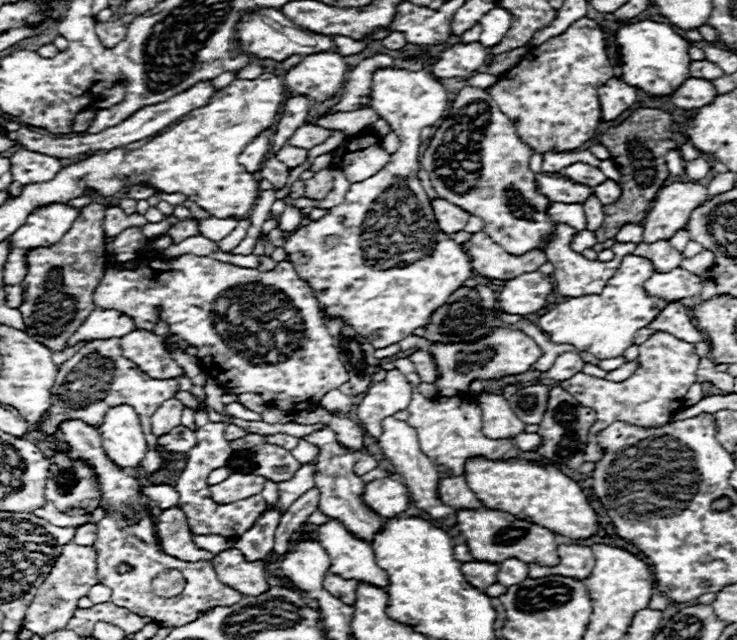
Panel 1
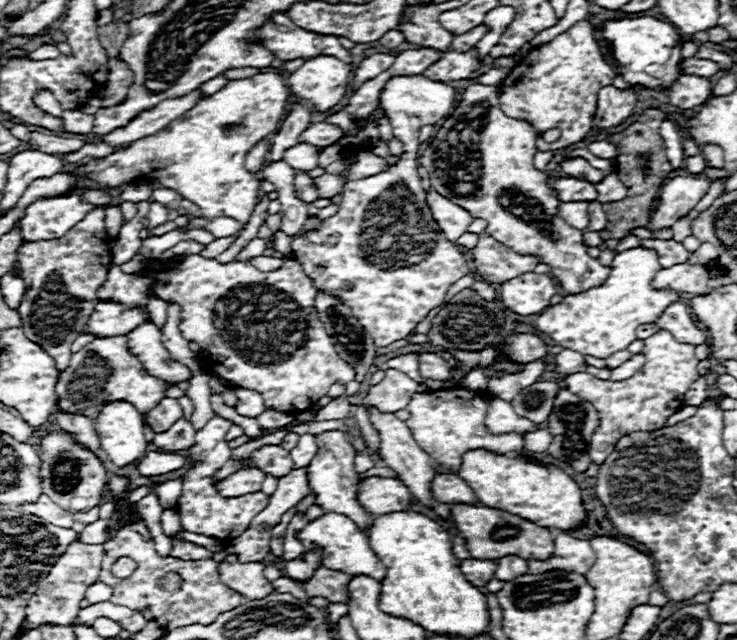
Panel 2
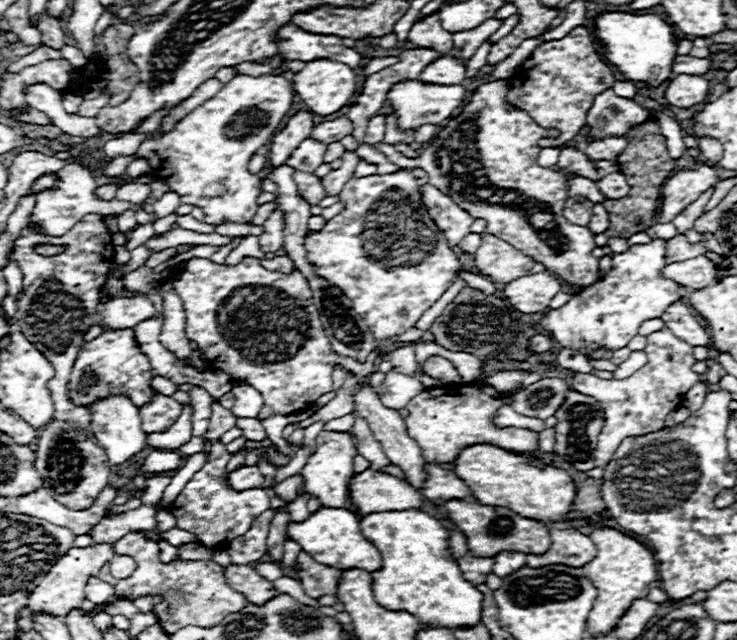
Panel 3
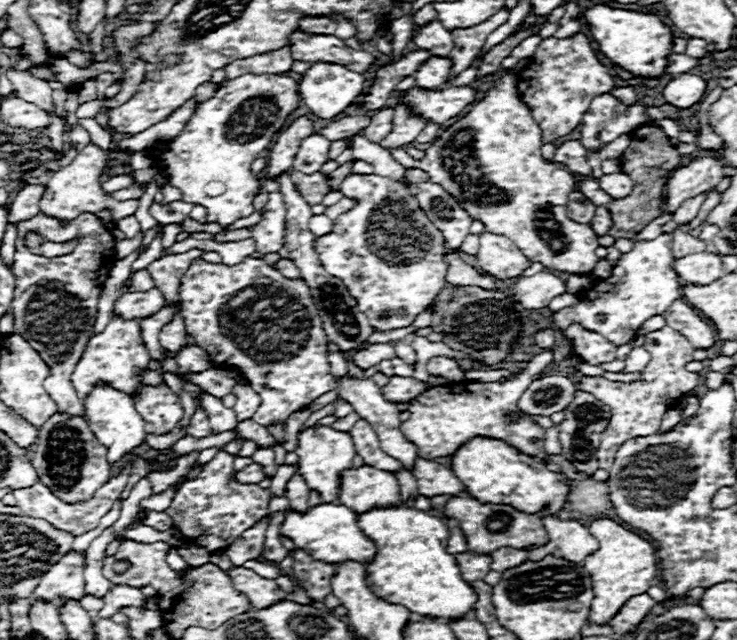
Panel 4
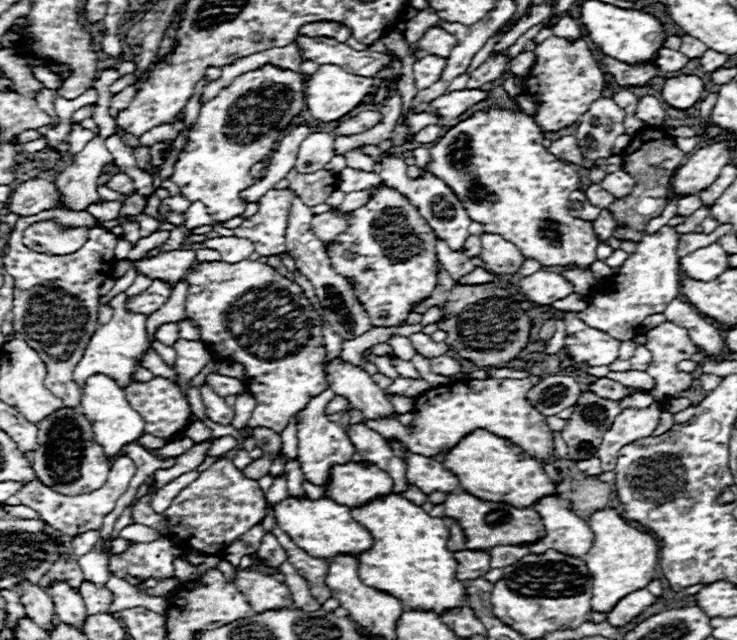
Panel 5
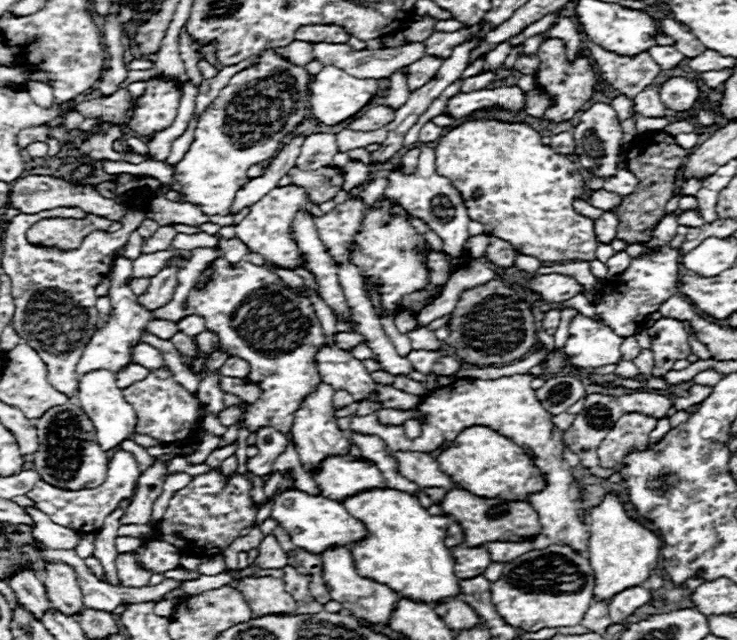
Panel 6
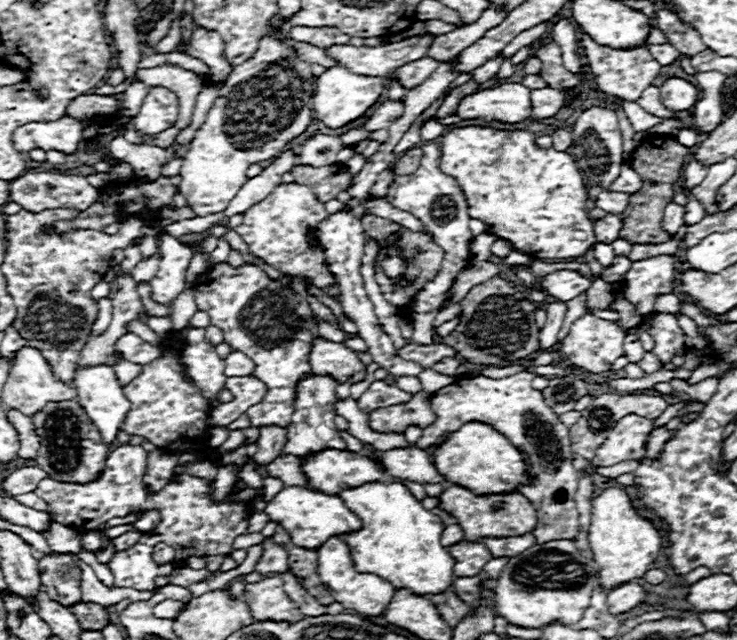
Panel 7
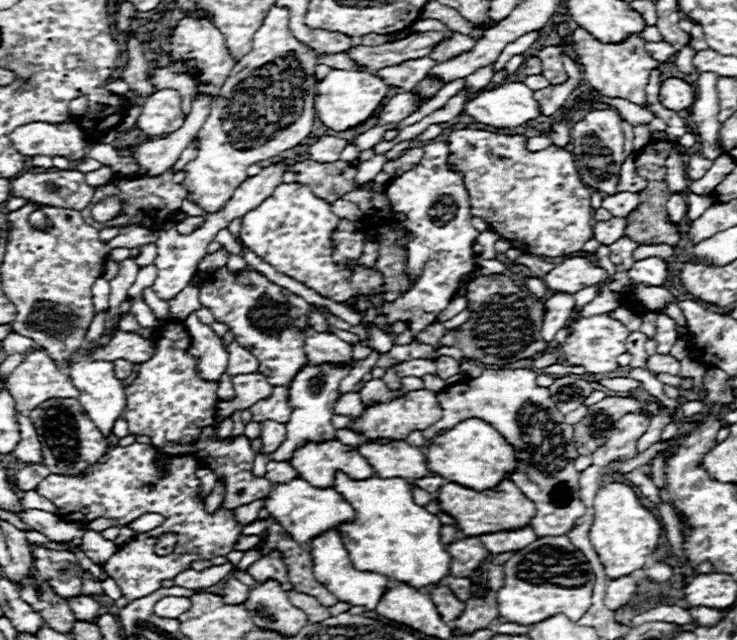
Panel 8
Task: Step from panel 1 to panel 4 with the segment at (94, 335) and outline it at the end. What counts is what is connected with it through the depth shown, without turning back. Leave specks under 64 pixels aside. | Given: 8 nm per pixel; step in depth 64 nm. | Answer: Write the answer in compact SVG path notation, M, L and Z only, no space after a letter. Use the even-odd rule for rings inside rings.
M152 288L148 292L134 292L134 294L126 292L116 300L114 310L124 318L148 318L150 314L158 312L164 304L166 304L164 294L158 288Z

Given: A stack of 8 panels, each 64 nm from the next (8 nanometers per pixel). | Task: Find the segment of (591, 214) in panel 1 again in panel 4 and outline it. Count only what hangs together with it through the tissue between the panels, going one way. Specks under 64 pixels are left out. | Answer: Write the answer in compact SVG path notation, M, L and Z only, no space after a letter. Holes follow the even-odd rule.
M598 206L598 208L596 208L596 214L594 214L592 222L590 222L592 230L594 230L598 236L606 236L606 234L610 232L610 226L612 226L612 224L614 224L614 222L612 222L610 212L606 210L606 206Z

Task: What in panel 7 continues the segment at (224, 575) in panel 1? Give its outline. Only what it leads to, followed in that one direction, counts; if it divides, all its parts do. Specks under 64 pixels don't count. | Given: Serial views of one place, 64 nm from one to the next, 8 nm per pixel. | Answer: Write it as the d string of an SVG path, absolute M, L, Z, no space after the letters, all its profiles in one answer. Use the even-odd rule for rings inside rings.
M280 576L262 578L256 584L246 584L244 602L248 604L256 622L298 622L298 618L304 618L298 606L286 596L282 586L284 580Z

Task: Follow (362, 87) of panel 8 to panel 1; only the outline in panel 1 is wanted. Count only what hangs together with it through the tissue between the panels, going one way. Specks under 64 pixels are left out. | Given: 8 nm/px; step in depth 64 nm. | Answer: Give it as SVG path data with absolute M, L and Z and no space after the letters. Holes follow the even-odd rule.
M318 52L304 56L302 62L284 76L284 84L294 92L314 102L330 100L342 86L348 74L348 64L340 54Z

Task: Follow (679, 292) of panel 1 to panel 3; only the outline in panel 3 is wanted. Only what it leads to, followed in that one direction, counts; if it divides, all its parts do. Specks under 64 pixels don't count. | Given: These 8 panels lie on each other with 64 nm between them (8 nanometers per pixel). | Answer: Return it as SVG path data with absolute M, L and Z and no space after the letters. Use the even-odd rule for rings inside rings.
M704 254L684 260L684 262L674 262L668 264L662 274L666 278L672 278L674 282L678 282L680 286L698 290L704 286L710 286L716 282L716 264L712 260L708 260Z

